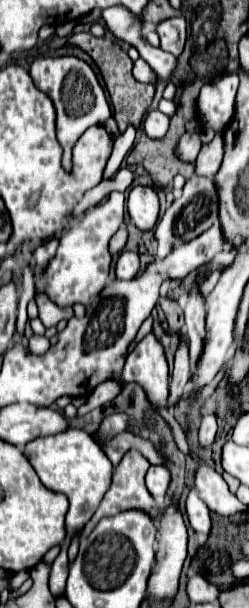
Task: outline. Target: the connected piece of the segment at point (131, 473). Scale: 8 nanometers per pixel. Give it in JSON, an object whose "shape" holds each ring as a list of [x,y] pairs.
{"shape":[[[128,451],[124,455],[120,465],[114,469],[112,485],[106,491],[98,511],[88,521],[88,525],[82,529],[82,533],[80,533],[82,539],[92,533],[92,529],[96,527],[96,523],[102,517],[112,517],[112,515],[118,515],[122,511],[130,511],[130,509],[140,509],[158,523],[160,509],[158,509],[156,501],[152,499],[152,495],[148,495],[148,489],[144,487],[144,475],[146,475],[148,467],[150,467],[150,463],[138,451]]]}

